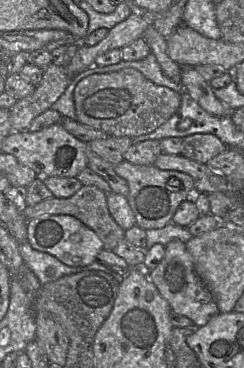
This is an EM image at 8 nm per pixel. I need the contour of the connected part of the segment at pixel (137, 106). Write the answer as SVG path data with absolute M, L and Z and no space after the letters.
M133 68L83 78L74 89L73 99L76 121L108 136L129 138L153 132L169 120L181 105L181 93L154 84Z

